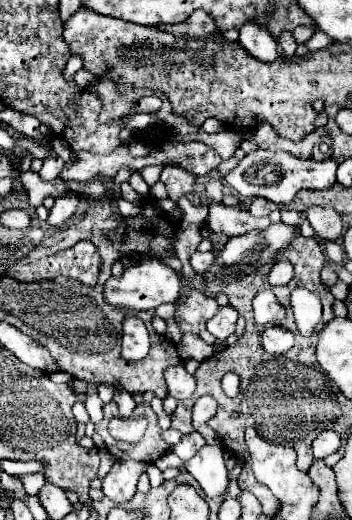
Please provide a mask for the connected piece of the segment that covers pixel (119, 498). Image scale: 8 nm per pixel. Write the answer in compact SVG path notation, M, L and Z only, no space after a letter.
M115 461L107 477L103 479L103 493L115 503L127 503L137 491L137 481L145 473L147 463L139 461Z

